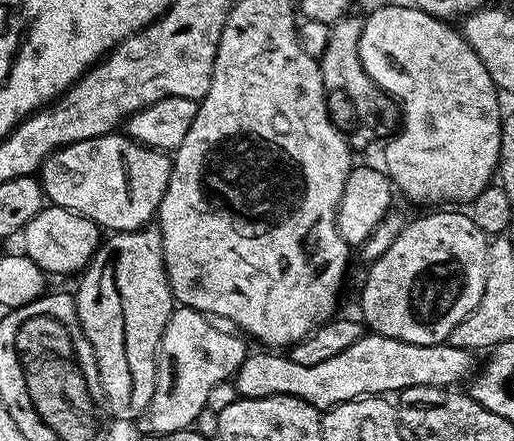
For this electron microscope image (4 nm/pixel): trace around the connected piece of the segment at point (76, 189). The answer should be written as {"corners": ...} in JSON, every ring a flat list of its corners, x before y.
{"corners":[[112,133,57,149,48,159,43,160,37,178,43,185,43,193,50,206,69,209,93,221,107,233,140,231,159,214,159,206,169,185,171,160,172,156,168,152,141,145,126,133]]}

